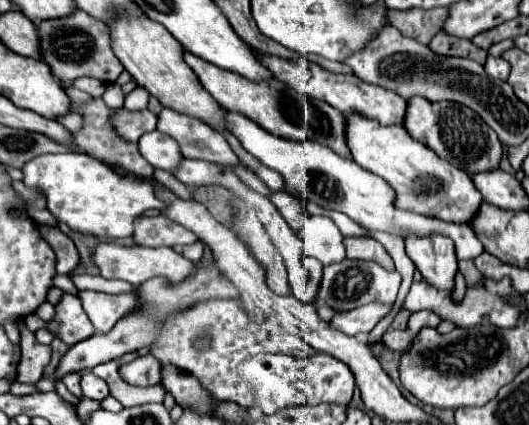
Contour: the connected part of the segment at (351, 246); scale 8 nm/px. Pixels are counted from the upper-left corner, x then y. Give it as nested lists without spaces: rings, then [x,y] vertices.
[[[345,239],[347,257],[359,259],[359,261],[377,261],[383,269],[393,269],[393,259],[387,255],[381,243],[375,239]]]

